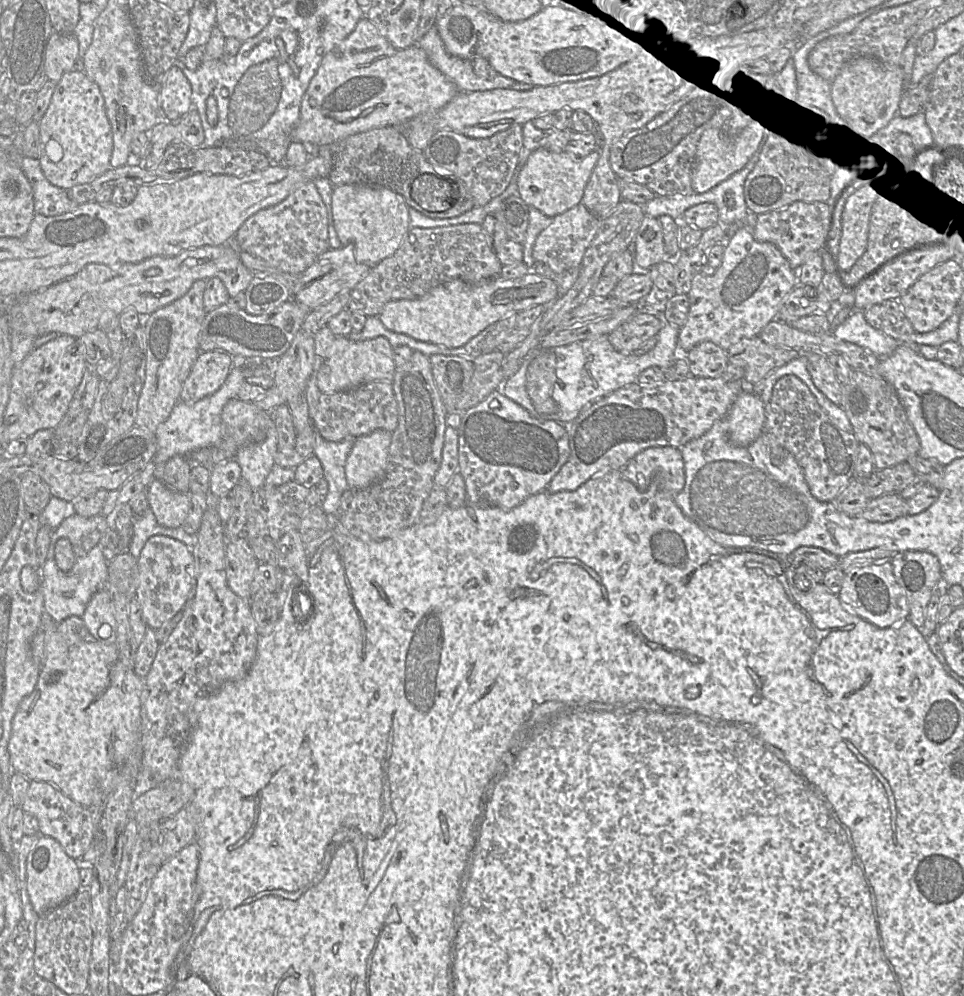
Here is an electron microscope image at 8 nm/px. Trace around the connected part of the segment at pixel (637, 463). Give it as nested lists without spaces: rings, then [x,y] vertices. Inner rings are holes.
[[[647,448],[634,456],[622,470],[623,476],[640,491],[659,490],[676,498],[685,486],[686,475],[679,448]]]

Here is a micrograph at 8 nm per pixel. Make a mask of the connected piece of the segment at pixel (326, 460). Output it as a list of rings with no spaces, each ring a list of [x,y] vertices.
[[[315,433],[314,454],[322,463],[328,492],[320,507],[327,515],[335,514],[342,494],[349,488],[345,475],[345,463],[354,444],[353,438],[332,442]]]

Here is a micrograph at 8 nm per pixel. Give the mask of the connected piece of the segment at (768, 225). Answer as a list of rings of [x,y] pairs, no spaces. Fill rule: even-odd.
[[[795,201],[784,208],[755,216],[755,224],[751,230],[754,238],[774,244],[797,273],[810,253],[820,252],[826,247],[832,220],[827,202]]]

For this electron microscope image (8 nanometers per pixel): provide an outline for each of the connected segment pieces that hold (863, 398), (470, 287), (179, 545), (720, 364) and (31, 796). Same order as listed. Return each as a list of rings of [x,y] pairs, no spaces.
[[[853,369],[849,382],[844,385],[844,396],[839,406],[845,410],[859,443],[864,443],[872,451],[876,469],[895,466],[919,454],[919,437],[895,389],[883,377]]]
[[[530,269],[519,279],[509,280],[499,276],[480,284],[452,280],[435,287],[423,297],[389,302],[378,317],[392,332],[422,342],[458,348],[510,313],[518,313],[534,305],[550,304],[557,297],[556,282]]]
[[[153,536],[137,558],[139,584],[134,598],[142,608],[147,625],[156,630],[181,613],[196,583],[192,551],[182,542],[166,536]]]
[[[710,341],[697,344],[685,357],[694,377],[721,377],[728,363],[727,351]]]
[[[30,781],[30,785],[20,809],[32,814],[39,823],[39,833],[55,839],[66,854],[73,859],[82,858],[96,836],[99,823],[97,810],[83,807],[64,795],[47,782]]]

